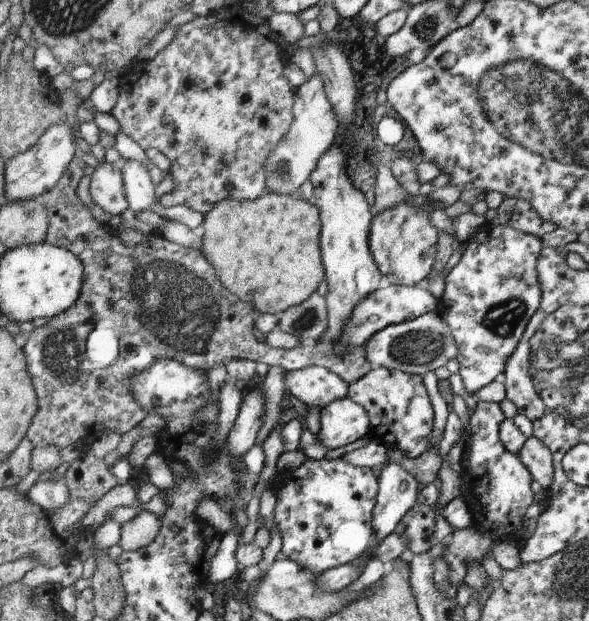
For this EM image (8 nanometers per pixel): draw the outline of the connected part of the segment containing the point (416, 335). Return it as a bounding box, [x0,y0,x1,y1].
[365,310,460,376]

